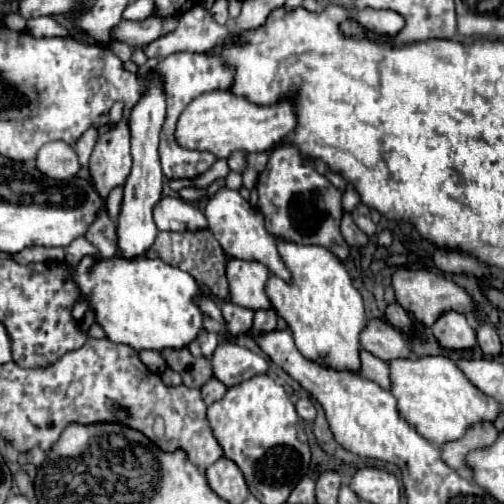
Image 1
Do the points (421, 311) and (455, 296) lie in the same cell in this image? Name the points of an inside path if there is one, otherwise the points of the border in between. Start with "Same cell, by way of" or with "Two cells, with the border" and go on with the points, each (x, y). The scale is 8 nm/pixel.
Same cell, by way of (438, 303)

